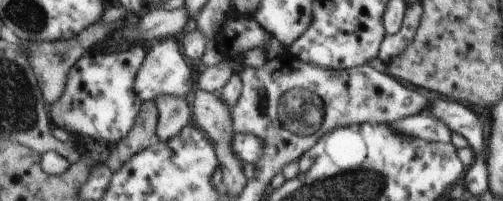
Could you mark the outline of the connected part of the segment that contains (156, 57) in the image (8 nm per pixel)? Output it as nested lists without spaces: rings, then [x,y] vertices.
[[[165,38],[147,46],[147,54],[134,80],[136,96],[142,101],[155,101],[158,96],[182,96],[187,99],[194,85],[190,62],[181,54],[176,38]]]

